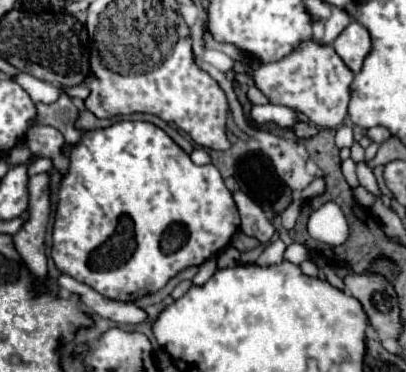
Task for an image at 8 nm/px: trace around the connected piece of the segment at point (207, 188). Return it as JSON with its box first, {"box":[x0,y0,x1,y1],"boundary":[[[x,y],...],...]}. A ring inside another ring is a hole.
{"box":[51,122,239,302],"boundary":[[[115,122],[115,124],[107,126],[107,128],[85,132],[81,136],[81,140],[69,152],[69,170],[59,182],[59,202],[57,202],[57,210],[55,210],[55,222],[53,222],[51,258],[55,260],[55,266],[59,268],[59,272],[69,274],[69,276],[73,276],[75,280],[79,280],[83,284],[89,284],[91,288],[95,288],[105,298],[131,300],[133,302],[133,300],[139,300],[141,296],[145,296],[149,292],[161,290],[169,282],[169,278],[173,278],[183,268],[199,266],[207,258],[221,252],[231,242],[233,234],[237,232],[237,226],[239,226],[237,206],[235,206],[233,196],[227,190],[219,170],[213,164],[207,164],[207,166],[193,164],[189,154],[183,148],[179,148],[161,128],[157,128],[157,126],[149,124],[149,122]]]}

